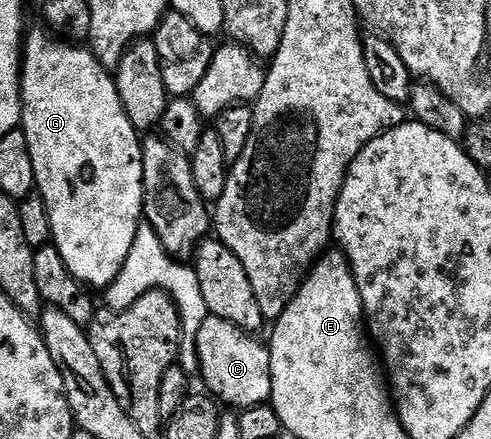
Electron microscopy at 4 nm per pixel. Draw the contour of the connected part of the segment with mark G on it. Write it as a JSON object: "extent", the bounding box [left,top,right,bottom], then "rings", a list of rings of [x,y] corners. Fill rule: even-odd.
{"extent":[20,29,142,292],"rings":[[[29,29],[24,39],[20,67],[20,126],[26,142],[30,144],[30,158],[34,160],[36,190],[48,208],[51,245],[58,248],[62,260],[66,260],[66,268],[70,268],[72,275],[85,288],[104,292],[118,272],[122,272],[126,256],[130,256],[130,248],[134,248],[134,236],[142,224],[142,138],[122,108],[116,79],[109,67],[103,66],[91,49],[64,40],[53,40],[47,29],[39,29]]]}

